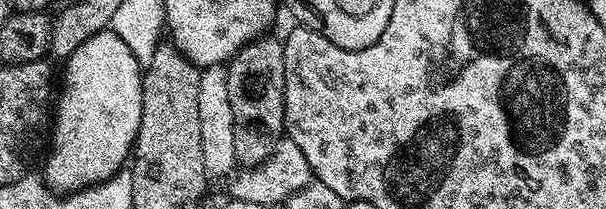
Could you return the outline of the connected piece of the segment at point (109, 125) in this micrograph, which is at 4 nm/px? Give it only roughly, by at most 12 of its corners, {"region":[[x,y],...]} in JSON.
{"region":[[110,29],[67,61],[42,178],[93,187],[128,162],[143,71]]}

